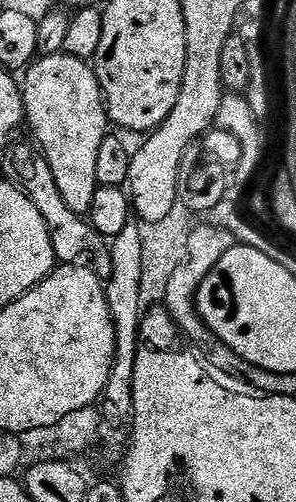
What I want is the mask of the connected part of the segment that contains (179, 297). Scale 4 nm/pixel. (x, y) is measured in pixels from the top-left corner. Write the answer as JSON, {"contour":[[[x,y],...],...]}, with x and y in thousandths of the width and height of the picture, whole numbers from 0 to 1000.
{"contour":[[[676,442],[635,478],[625,514],[595,534],[557,584],[554,614],[598,643],[605,657],[645,681],[659,699],[696,717],[709,713],[794,715],[794,701],[770,693],[736,671],[723,669],[669,625],[666,590],[703,542],[730,530],[743,510],[777,500],[797,488],[794,470],[774,458],[736,452],[713,442]]]}

